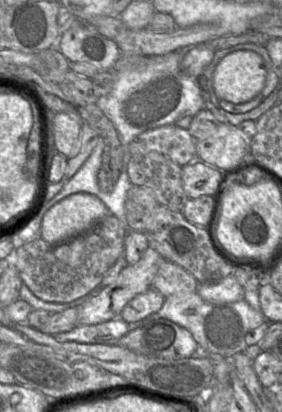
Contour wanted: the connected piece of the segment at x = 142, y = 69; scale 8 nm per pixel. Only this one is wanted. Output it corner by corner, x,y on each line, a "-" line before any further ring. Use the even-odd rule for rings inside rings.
175,51
155,56
147,56
139,64
127,70
114,70
115,82
105,96
100,97
96,104
105,116
114,124
122,143
128,146
141,133
166,125
176,125
188,129
192,118
205,109
201,88
196,78
186,75
181,68
185,51

